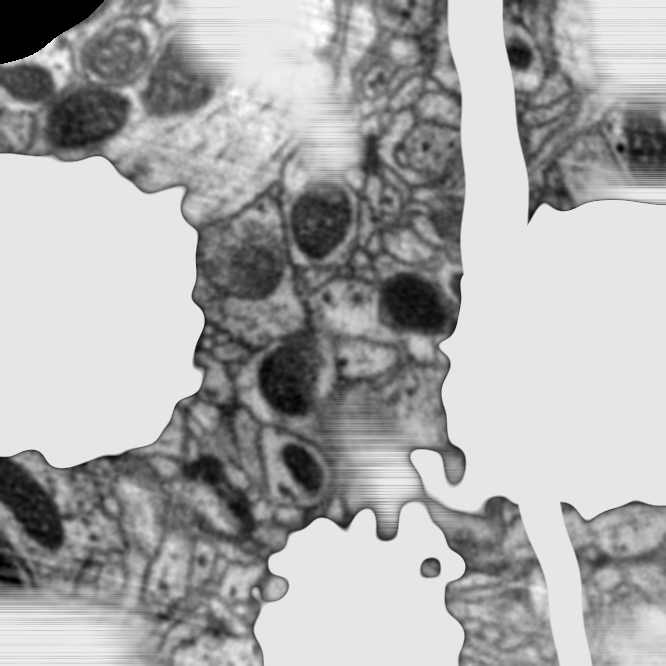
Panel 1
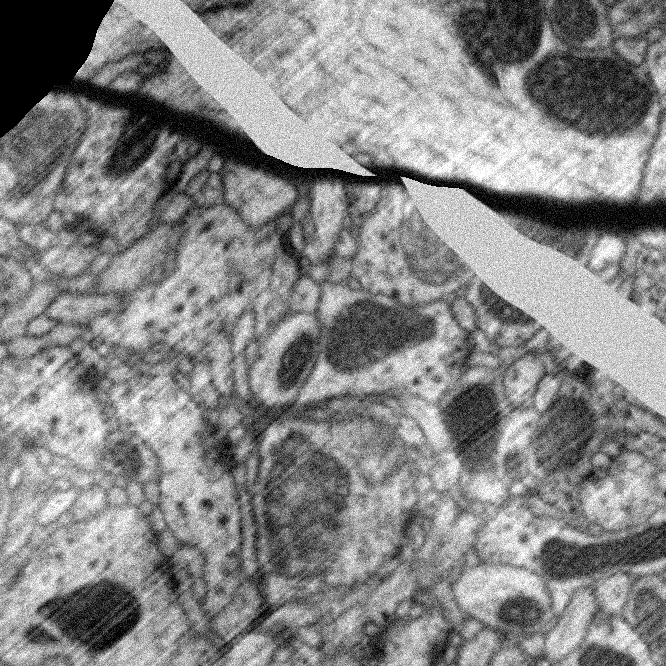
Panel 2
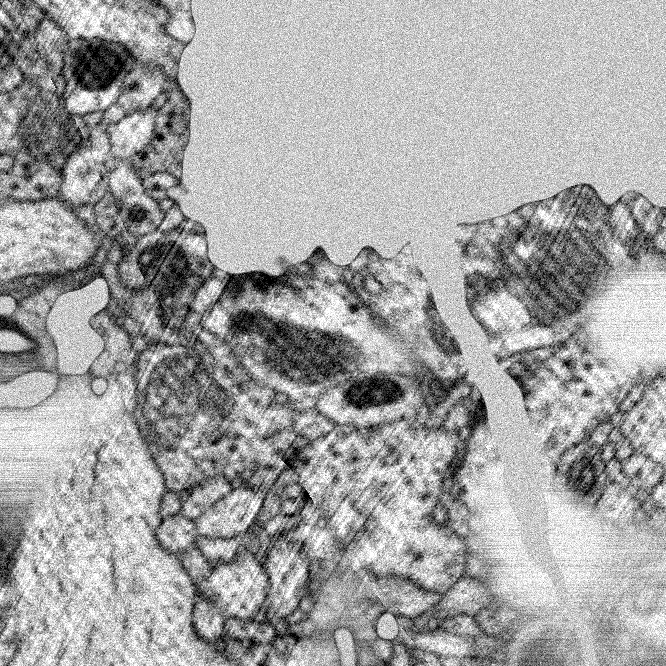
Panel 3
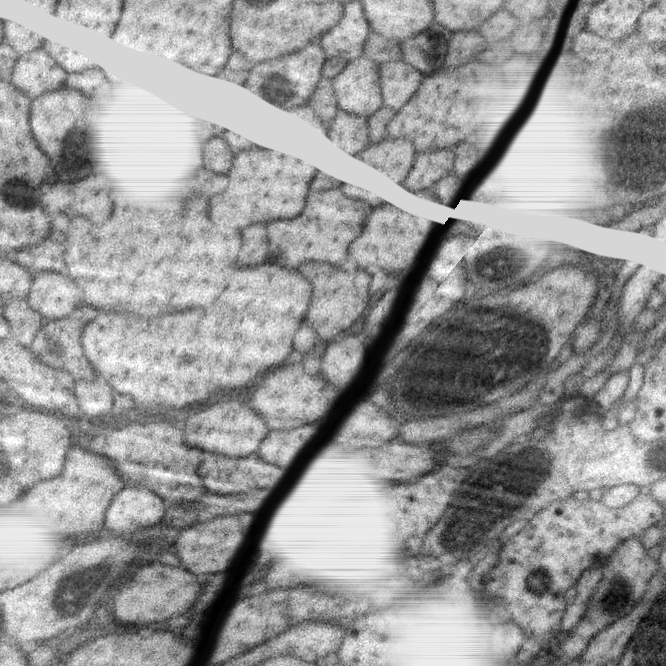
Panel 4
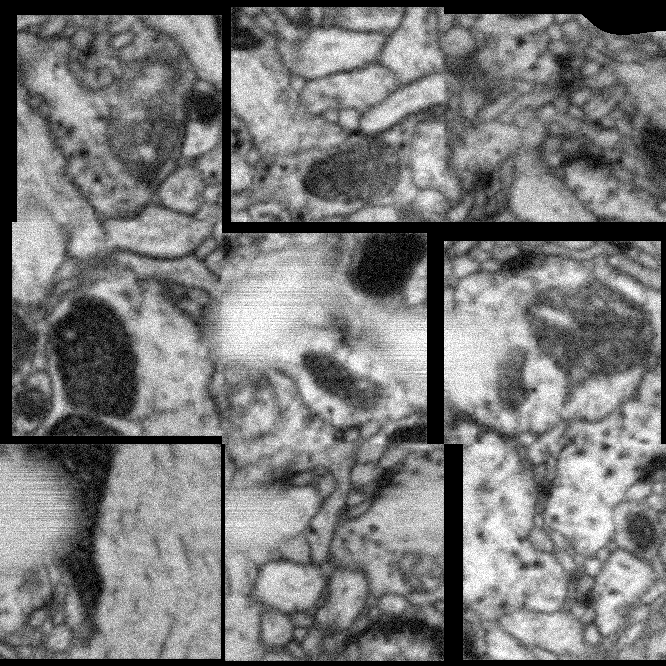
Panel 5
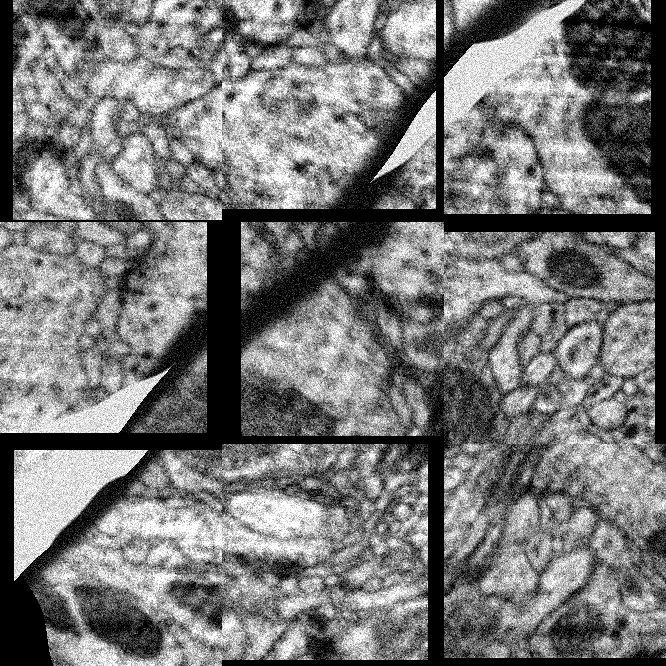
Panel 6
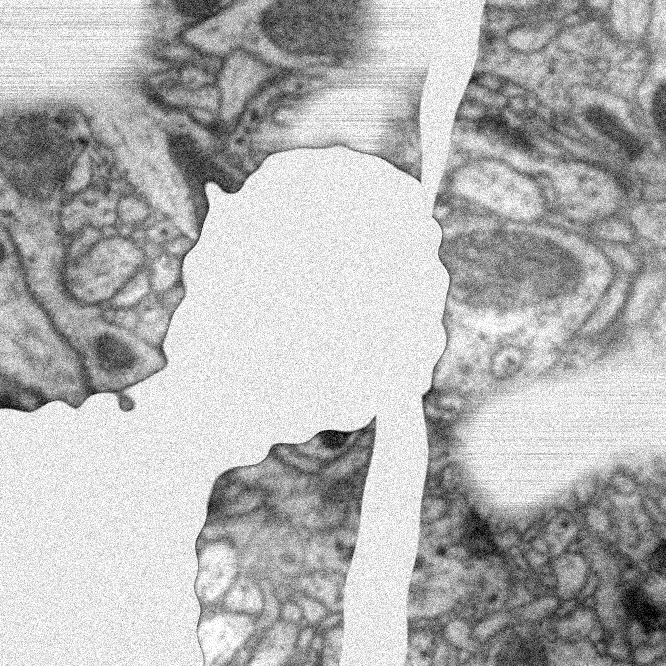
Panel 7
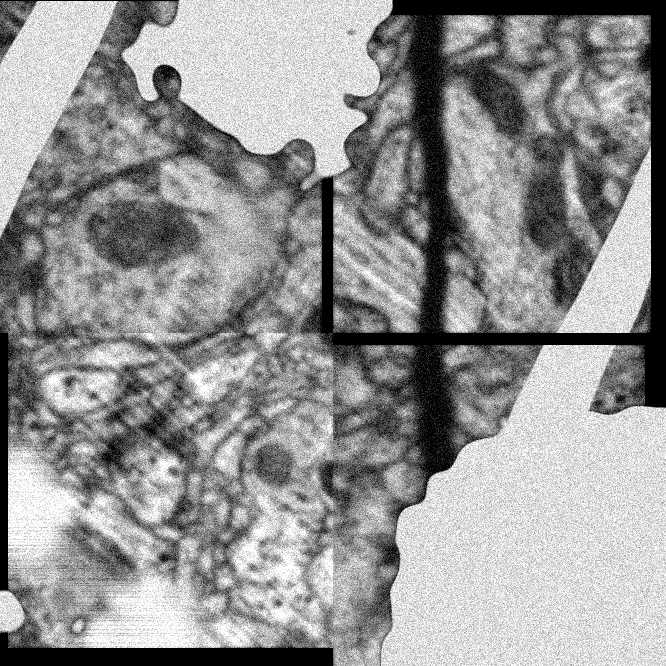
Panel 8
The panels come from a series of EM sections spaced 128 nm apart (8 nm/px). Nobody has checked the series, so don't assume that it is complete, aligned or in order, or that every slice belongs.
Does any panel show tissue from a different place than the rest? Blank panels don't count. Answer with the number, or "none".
4

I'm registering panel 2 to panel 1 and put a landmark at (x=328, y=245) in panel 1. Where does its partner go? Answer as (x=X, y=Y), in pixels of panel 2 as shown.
(x=488, y=311)

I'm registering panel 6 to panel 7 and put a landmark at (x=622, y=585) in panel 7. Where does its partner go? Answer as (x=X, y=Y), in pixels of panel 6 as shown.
(x=86, y=169)

